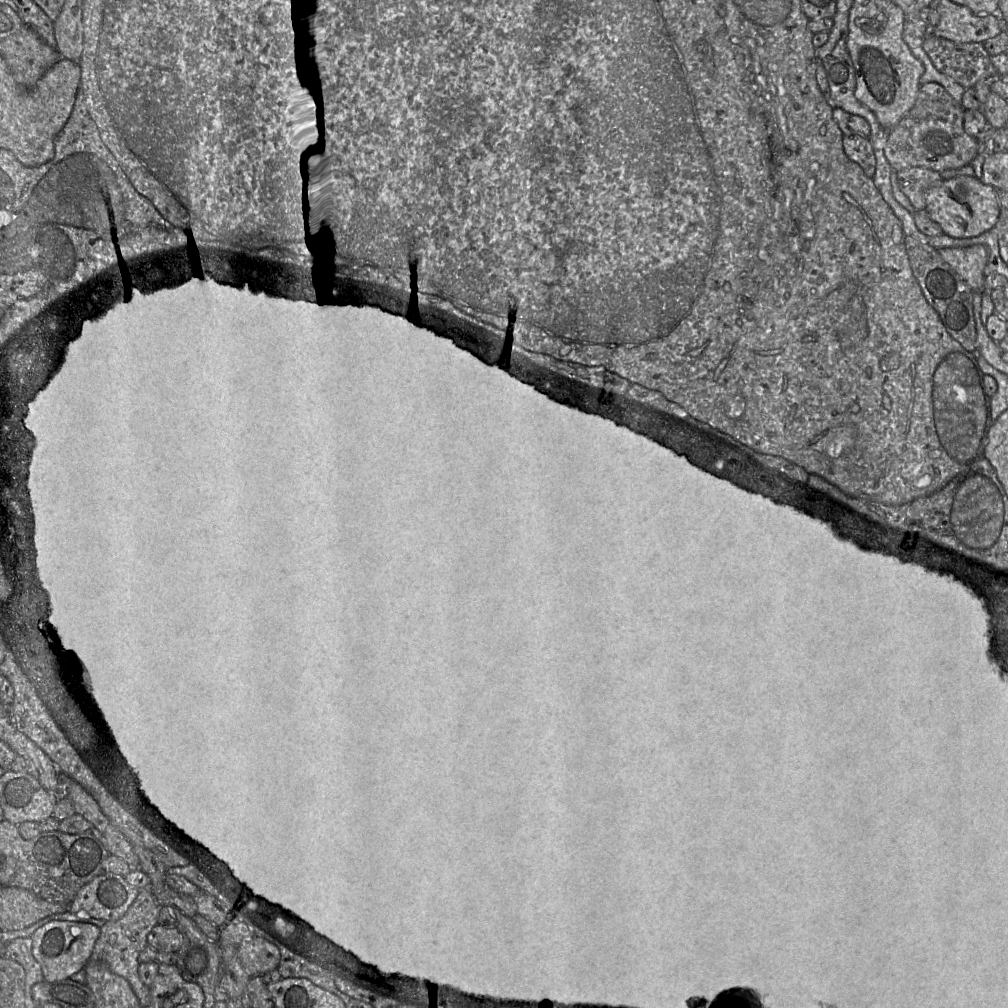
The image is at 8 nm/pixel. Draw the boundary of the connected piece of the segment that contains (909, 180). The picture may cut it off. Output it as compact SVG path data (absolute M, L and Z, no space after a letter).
M911 167L897 172L900 190L917 210L926 208L925 193L944 181L938 171L925 167Z

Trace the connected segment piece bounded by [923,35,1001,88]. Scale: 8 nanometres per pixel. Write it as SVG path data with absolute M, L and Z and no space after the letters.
M932 35L923 48L937 70L964 88L974 87L981 79L1001 79L983 43L955 43Z

